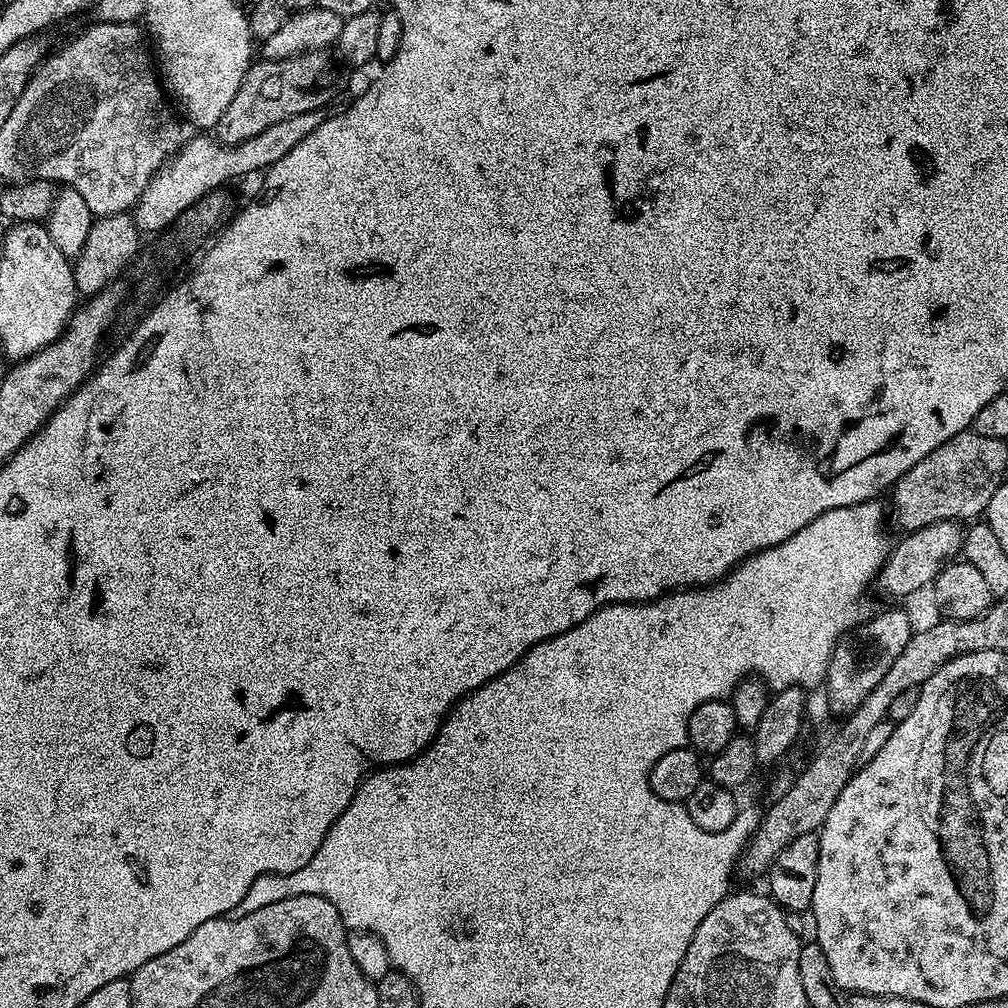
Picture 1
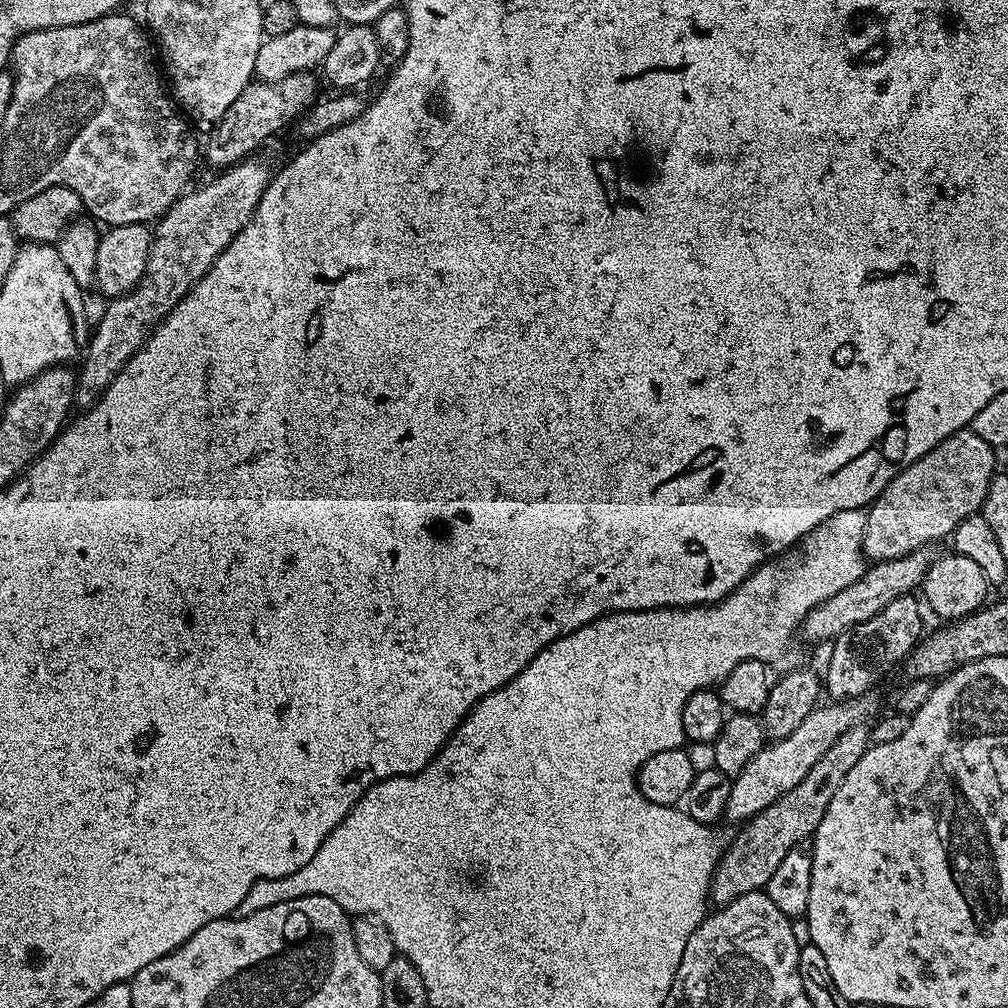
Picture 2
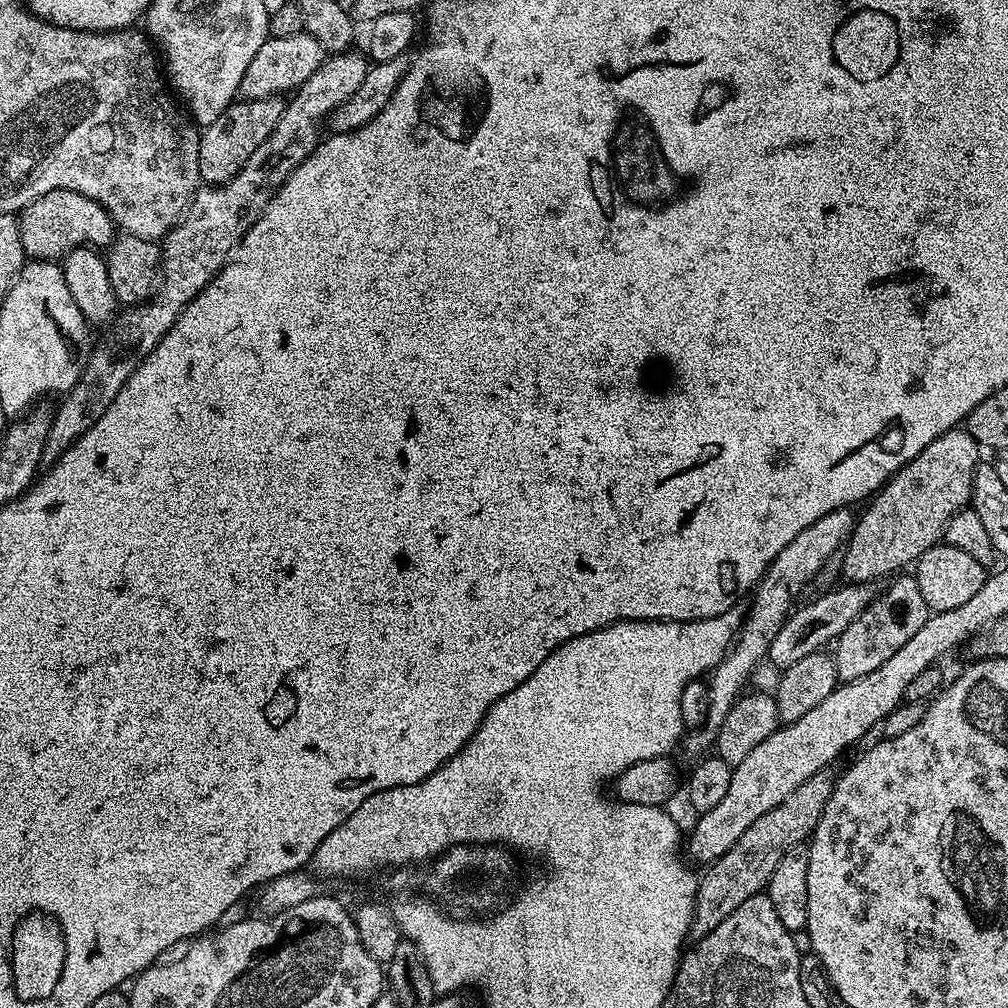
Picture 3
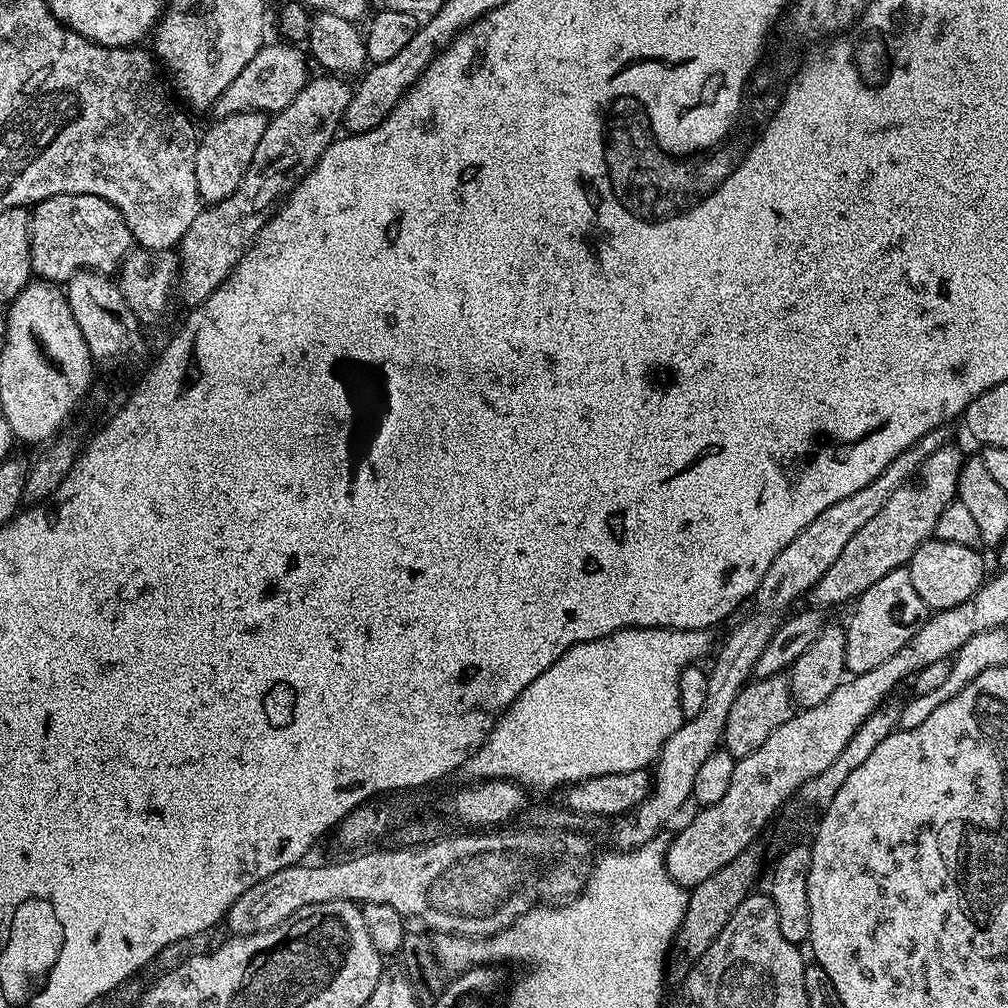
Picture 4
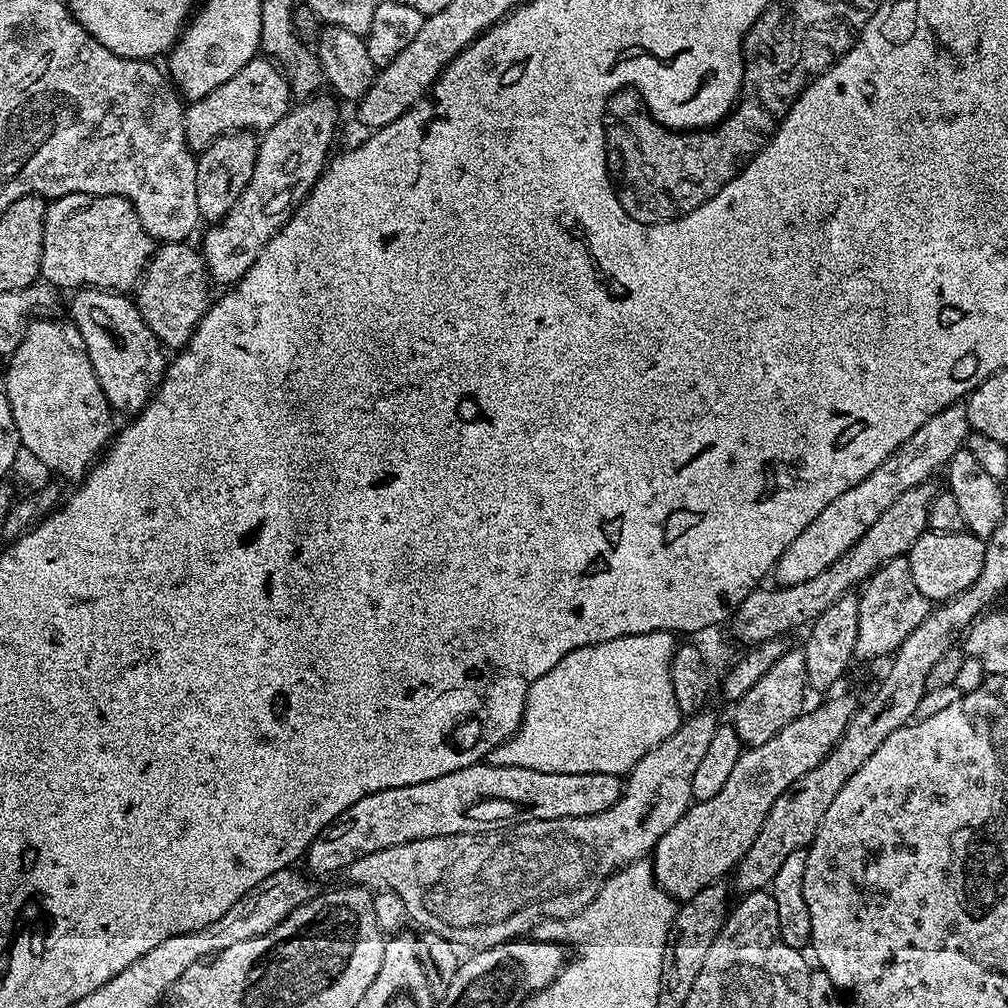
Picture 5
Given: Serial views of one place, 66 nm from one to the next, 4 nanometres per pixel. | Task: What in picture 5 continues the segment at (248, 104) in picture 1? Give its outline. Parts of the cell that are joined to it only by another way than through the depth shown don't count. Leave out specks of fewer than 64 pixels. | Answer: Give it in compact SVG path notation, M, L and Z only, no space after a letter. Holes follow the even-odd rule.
M237 130L216 137L199 153L196 161L196 193L201 221L221 220L232 209L234 202L238 202L242 190L246 190L250 182L250 174L254 174L257 147L258 136L255 131Z

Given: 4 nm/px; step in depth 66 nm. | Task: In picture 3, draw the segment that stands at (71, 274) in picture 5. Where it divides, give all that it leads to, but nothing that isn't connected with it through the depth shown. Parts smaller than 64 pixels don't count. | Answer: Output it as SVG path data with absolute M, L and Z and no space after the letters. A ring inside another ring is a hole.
M50 190L50 194L42 194L33 204L28 204L18 213L20 233L22 234L22 250L28 260L59 261L75 248L90 247L104 250L117 239L118 229L112 221L112 215L96 200L86 198L86 194L78 194L74 190Z

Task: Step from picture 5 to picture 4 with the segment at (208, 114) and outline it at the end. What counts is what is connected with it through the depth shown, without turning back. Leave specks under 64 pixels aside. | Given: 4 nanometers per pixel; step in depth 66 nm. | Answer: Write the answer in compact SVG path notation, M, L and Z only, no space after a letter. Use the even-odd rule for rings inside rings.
M287 42L279 43L265 43L264 47L258 50L258 54L254 54L254 58L246 62L242 74L238 74L238 78L234 78L234 82L230 82L226 90L222 90L214 105L217 117L233 116L239 112L275 114L290 106L294 98L298 98L298 90L302 90L310 79L309 57L303 47Z

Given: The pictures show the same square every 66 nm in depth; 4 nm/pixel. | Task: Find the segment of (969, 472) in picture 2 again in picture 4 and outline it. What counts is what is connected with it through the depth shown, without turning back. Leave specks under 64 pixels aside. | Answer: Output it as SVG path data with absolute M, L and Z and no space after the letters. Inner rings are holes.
M951 446L934 450L934 454L922 462L916 475L898 486L898 490L886 498L886 506L882 506L882 510L878 510L878 514L874 514L874 518L870 518L870 522L866 522L866 526L846 542L842 554L834 558L834 566L830 566L830 570L826 570L826 574L822 574L812 587L810 599L816 603L813 605L828 610L831 604L855 601L857 596L870 590L878 578L890 574L890 570L905 567L914 550L933 539L942 510L957 499L958 478L965 459L965 453Z

